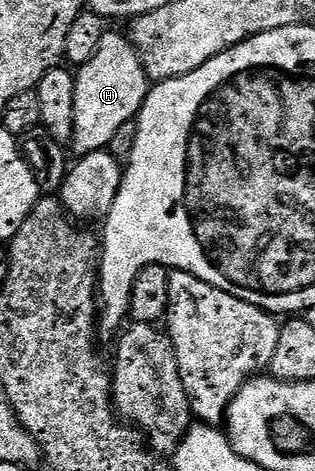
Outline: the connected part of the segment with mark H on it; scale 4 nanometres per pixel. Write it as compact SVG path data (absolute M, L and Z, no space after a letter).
M105 32L98 52L85 66L74 74L76 92L73 98L73 132L70 141L76 145L77 155L94 153L111 147L114 132L122 124L133 121L139 115L148 98L150 79L140 62L140 53L132 44L131 37Z

